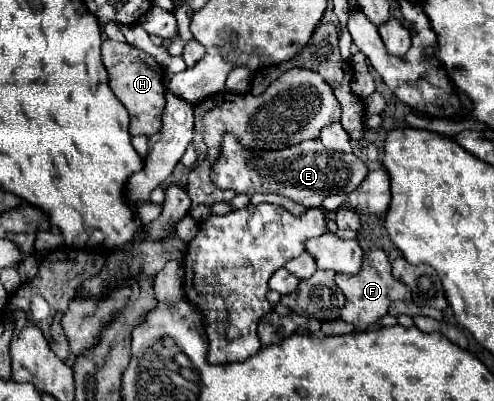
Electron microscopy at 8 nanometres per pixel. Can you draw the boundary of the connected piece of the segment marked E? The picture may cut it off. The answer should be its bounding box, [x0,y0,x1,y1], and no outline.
[212,136,368,208]

